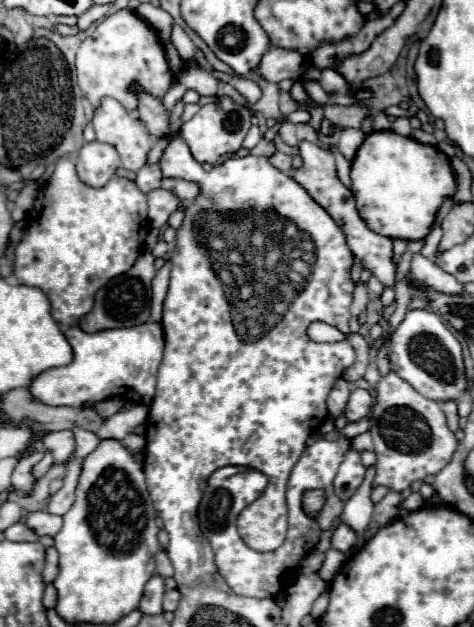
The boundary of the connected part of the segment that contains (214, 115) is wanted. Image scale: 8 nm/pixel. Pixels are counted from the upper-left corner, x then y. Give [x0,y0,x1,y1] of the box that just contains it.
[181,95,253,165]

